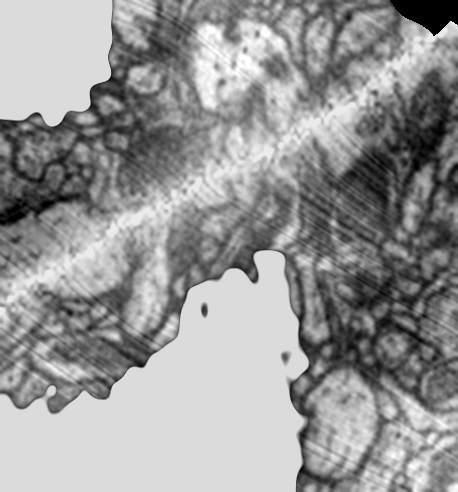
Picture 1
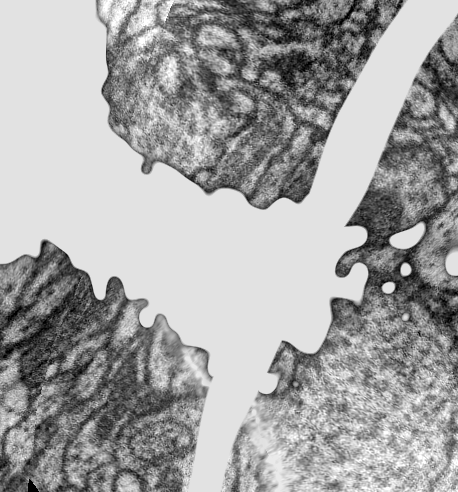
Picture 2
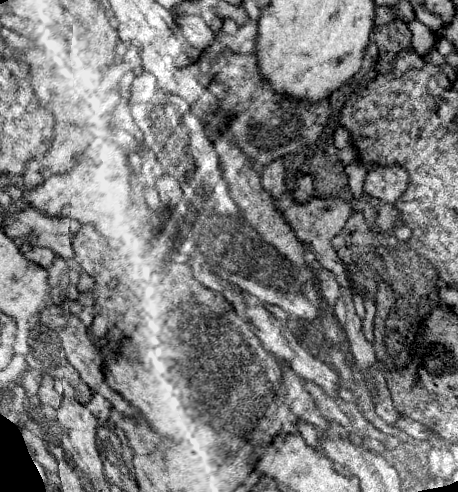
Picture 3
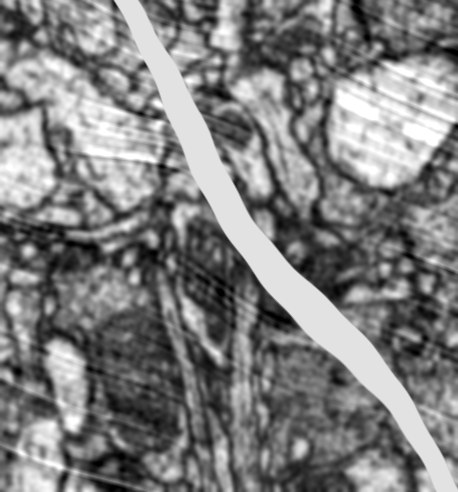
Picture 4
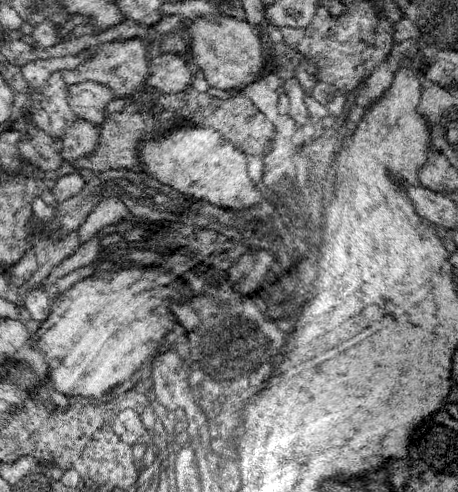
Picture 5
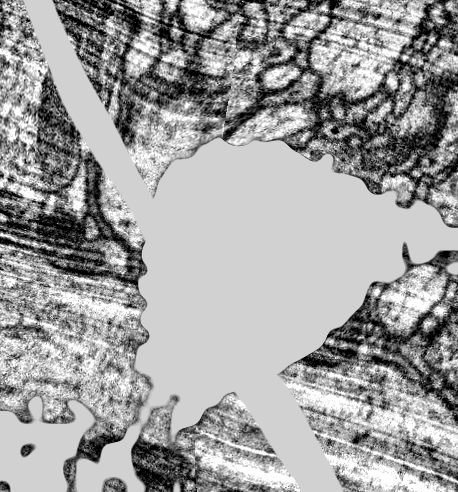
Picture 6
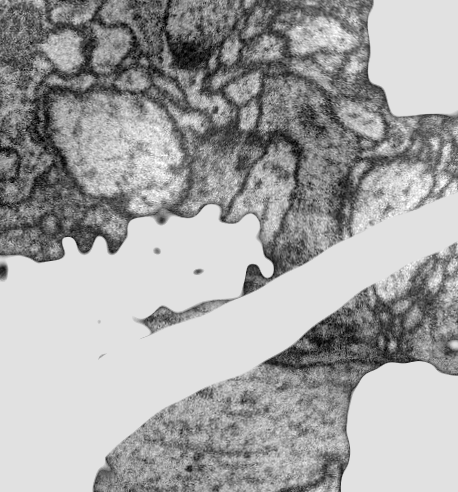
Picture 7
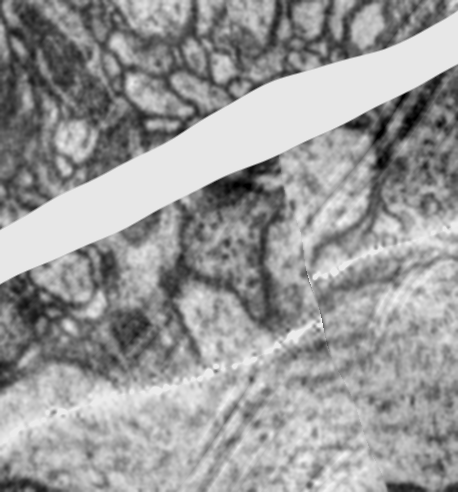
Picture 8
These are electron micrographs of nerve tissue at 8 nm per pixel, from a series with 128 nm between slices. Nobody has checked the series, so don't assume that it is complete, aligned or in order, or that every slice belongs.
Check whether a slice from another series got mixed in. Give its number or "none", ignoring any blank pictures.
none

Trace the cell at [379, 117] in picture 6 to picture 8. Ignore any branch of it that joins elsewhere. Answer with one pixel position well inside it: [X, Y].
[155, 97]

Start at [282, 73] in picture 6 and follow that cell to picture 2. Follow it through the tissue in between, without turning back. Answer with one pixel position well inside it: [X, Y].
[215, 37]

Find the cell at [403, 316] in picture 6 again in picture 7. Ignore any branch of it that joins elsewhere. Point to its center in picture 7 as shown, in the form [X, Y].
[390, 193]

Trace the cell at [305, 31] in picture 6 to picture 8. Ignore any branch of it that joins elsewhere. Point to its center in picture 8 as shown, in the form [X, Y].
[211, 0]

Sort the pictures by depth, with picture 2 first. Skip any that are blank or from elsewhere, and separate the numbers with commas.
2, 3, 4, 1, 5, 7, 8, 6

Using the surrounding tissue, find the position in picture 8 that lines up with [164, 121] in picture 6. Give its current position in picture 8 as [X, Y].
[325, 151]

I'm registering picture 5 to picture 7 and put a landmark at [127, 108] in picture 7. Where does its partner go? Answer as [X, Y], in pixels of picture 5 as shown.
[71, 319]

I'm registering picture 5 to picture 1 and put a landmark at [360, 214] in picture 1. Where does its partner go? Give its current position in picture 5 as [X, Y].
[342, 190]

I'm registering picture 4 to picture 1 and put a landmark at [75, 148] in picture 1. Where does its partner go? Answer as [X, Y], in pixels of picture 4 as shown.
[430, 234]

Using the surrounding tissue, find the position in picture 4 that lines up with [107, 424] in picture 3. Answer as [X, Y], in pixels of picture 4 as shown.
[3, 367]

